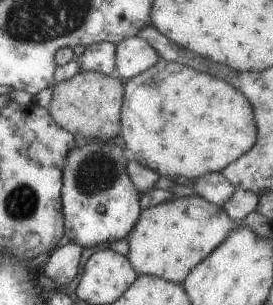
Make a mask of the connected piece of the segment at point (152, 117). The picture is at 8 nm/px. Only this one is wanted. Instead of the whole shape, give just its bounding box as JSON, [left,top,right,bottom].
[121,58,257,179]

